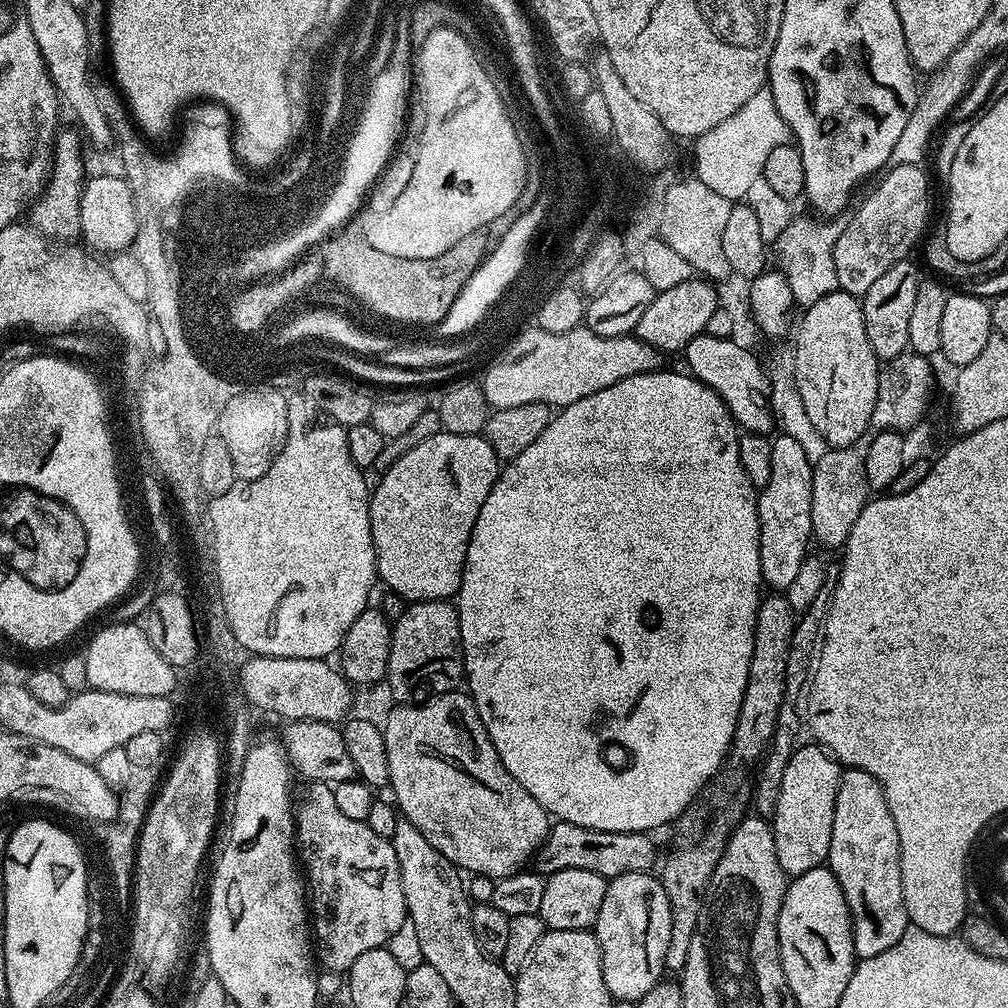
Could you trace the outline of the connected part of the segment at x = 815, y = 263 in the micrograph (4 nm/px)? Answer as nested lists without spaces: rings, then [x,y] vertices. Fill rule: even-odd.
[[[795,217],[787,224],[776,243],[779,269],[788,280],[793,301],[804,308],[839,289],[834,265],[834,246],[840,237],[841,225],[834,220],[814,218]]]

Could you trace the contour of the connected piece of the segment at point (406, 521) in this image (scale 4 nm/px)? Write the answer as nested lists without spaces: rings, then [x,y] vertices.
[[[441,430],[426,438],[426,442],[418,442],[414,450],[402,454],[390,470],[383,472],[380,481],[371,489],[368,502],[379,583],[384,583],[385,589],[399,595],[404,602],[451,601],[460,591],[466,550],[470,546],[478,510],[482,510],[482,502],[486,502],[486,494],[490,494],[499,478],[501,467],[500,457],[494,454],[483,435],[463,436]]]

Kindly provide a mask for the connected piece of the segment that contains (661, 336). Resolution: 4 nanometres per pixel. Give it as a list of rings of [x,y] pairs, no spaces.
[[[693,278],[682,286],[674,286],[665,292],[657,292],[656,296],[646,306],[646,314],[638,318],[634,334],[642,342],[654,346],[662,354],[668,352],[683,353],[695,336],[705,335],[710,317],[714,315],[714,310],[718,307],[716,300],[715,283],[704,278]]]

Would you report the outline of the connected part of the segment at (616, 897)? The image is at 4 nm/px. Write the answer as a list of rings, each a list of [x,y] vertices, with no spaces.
[[[646,872],[611,877],[594,931],[600,943],[602,978],[613,1001],[635,1002],[650,994],[665,975],[666,946],[670,946],[670,902],[659,879]]]

